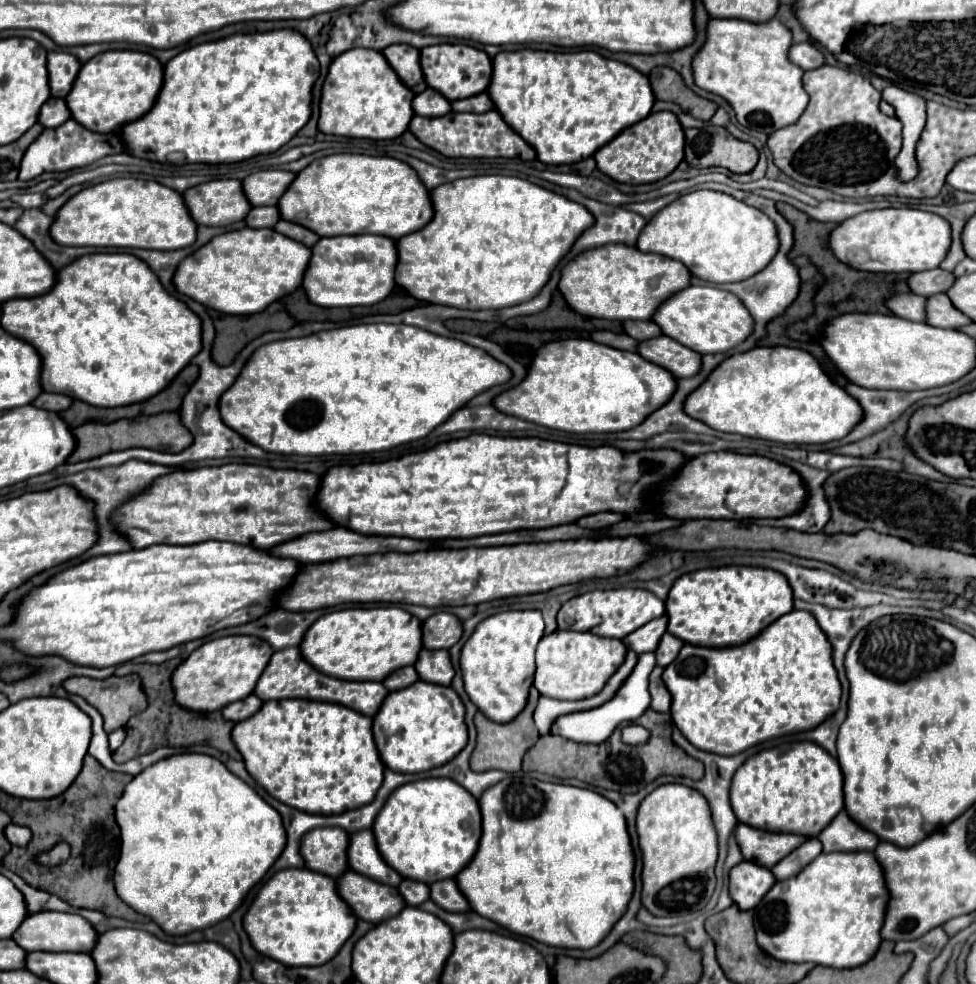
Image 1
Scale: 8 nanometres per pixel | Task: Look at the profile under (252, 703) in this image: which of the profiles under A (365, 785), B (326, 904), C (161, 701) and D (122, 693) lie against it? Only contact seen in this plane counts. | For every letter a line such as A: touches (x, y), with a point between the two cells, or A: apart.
A: touches (250, 716)
B: apart
C: touches (224, 718)
D: apart

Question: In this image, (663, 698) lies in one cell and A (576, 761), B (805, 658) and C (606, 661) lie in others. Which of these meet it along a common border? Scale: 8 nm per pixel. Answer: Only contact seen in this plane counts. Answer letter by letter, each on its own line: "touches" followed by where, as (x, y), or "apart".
A: touches (658, 711)
B: touches (667, 690)
C: apart

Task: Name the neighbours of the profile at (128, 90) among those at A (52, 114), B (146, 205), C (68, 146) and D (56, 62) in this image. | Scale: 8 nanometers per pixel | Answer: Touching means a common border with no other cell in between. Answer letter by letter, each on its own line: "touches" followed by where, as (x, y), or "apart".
A: touches (68, 108)
B: apart
C: touches (89, 129)
D: touches (73, 81)

